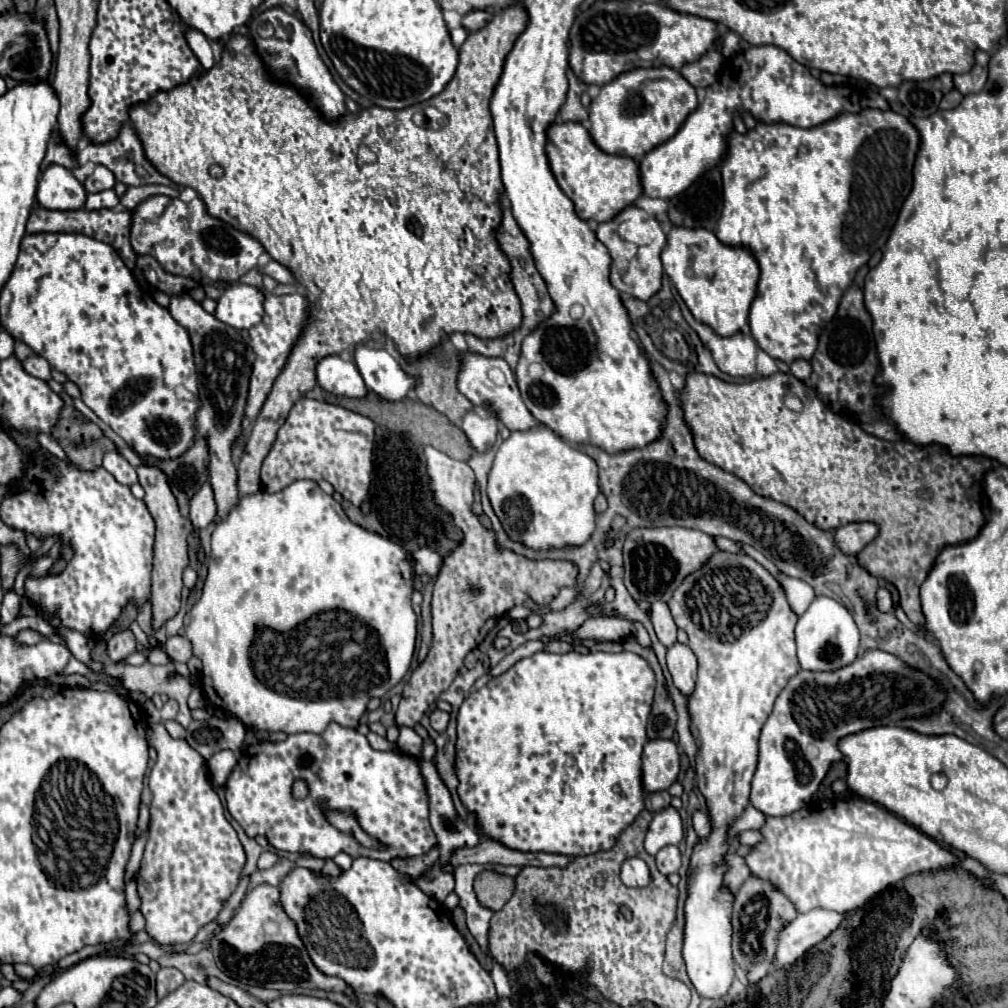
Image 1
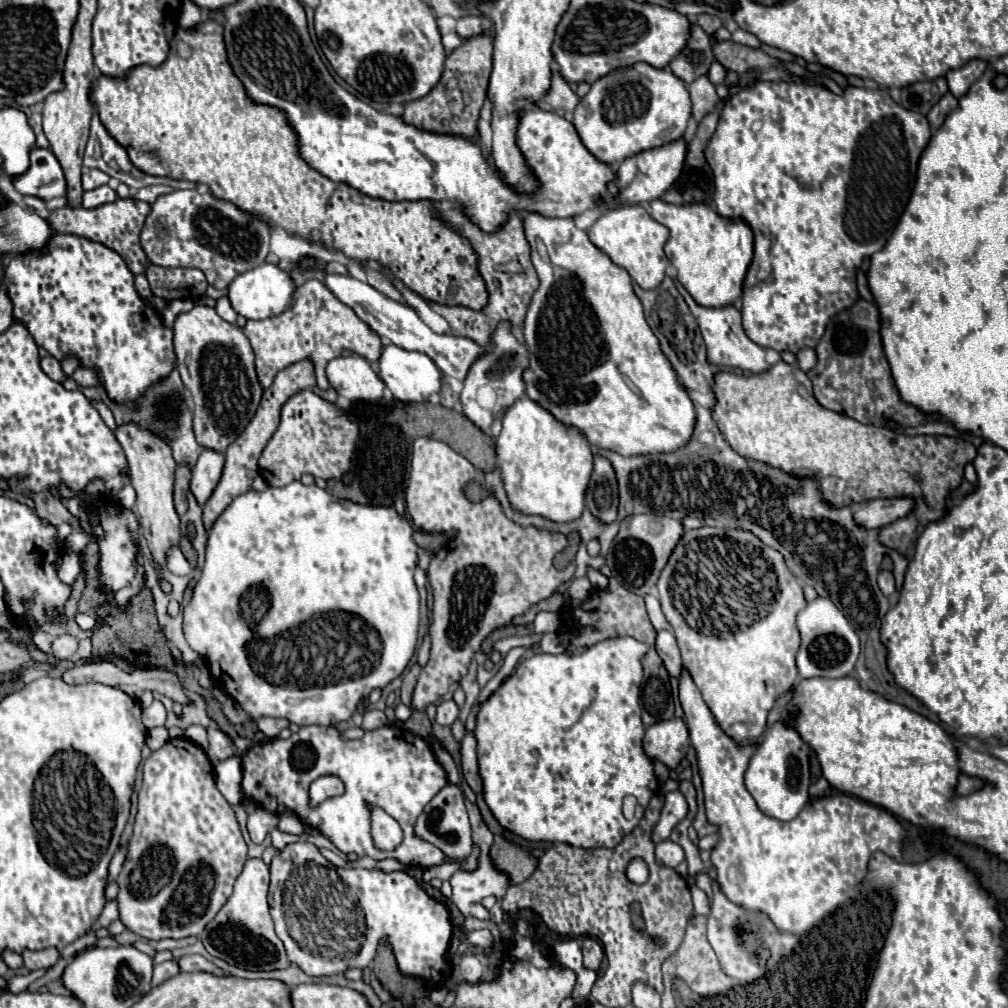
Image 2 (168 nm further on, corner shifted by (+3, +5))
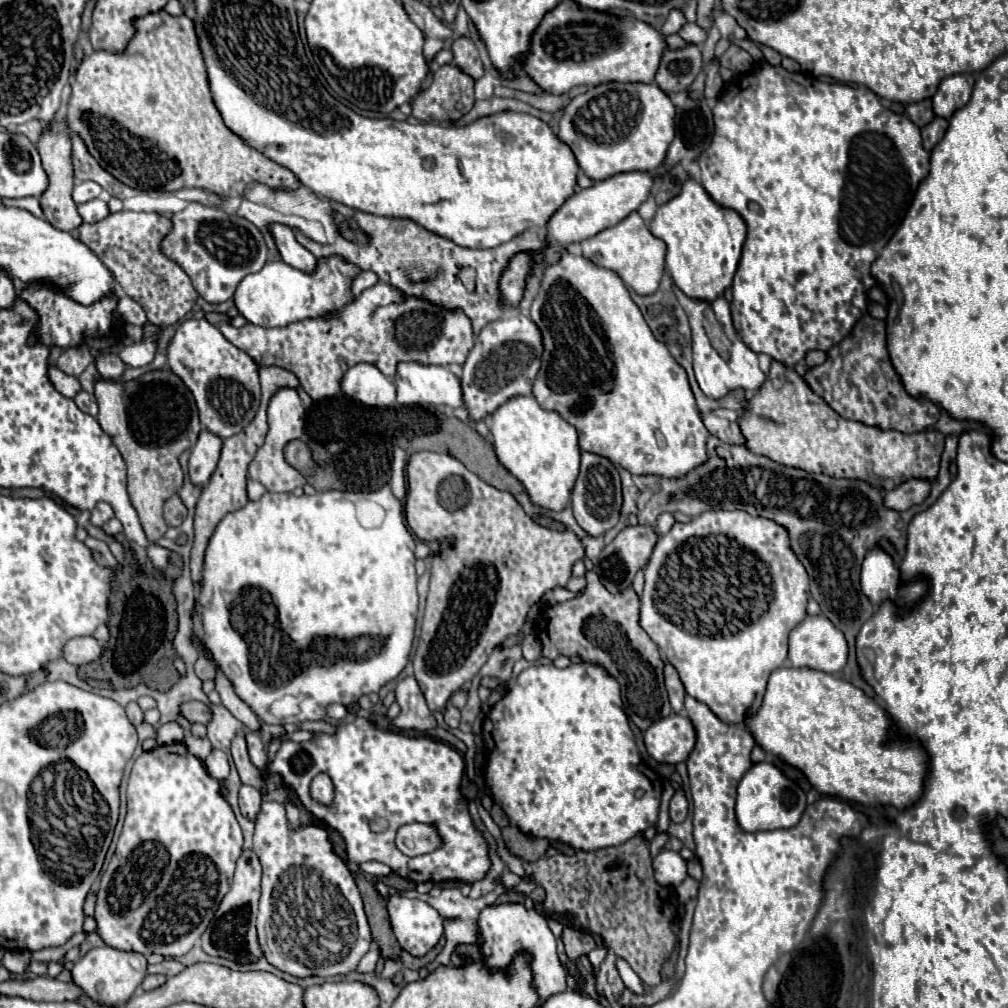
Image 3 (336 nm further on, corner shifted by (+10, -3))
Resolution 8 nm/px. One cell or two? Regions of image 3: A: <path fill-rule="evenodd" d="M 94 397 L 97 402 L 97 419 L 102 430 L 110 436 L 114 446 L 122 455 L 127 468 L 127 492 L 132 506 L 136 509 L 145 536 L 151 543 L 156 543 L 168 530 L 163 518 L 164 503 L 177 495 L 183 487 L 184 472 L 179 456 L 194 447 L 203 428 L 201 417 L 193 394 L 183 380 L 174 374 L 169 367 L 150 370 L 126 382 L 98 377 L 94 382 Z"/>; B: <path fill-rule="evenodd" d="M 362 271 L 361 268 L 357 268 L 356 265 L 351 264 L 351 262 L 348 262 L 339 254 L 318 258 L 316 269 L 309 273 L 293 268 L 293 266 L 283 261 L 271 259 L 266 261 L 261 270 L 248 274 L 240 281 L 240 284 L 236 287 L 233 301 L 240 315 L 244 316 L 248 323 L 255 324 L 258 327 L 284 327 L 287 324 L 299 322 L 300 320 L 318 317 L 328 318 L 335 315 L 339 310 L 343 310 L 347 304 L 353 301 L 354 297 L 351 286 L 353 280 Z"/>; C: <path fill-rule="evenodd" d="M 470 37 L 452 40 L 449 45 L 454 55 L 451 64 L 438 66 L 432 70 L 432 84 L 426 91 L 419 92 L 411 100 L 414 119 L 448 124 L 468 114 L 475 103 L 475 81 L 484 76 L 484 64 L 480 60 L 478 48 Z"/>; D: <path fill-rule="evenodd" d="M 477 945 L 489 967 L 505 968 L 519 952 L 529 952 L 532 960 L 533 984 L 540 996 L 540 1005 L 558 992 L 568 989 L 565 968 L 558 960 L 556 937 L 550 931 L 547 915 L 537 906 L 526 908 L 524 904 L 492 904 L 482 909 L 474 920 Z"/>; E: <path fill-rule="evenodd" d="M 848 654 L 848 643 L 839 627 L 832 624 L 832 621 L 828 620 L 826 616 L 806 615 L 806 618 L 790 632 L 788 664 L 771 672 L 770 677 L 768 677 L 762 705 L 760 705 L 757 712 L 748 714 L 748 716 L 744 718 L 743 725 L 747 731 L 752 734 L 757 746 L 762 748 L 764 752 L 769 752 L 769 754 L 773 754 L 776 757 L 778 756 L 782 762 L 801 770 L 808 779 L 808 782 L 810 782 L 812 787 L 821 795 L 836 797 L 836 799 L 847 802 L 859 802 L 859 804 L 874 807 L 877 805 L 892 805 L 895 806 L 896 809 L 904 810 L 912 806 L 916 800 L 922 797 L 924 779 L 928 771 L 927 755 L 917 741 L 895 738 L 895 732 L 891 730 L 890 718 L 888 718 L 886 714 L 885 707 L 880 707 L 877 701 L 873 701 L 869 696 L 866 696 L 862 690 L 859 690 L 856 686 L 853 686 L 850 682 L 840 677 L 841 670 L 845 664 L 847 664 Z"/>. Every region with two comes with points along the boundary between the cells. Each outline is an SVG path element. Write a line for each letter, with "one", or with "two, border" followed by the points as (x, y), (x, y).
A: one
B: one
C: two, border (451, 64), (466, 73), (474, 81)
D: one
E: two, border (788, 664), (790, 663), (794, 667), (807, 666), (828, 673), (839, 674)

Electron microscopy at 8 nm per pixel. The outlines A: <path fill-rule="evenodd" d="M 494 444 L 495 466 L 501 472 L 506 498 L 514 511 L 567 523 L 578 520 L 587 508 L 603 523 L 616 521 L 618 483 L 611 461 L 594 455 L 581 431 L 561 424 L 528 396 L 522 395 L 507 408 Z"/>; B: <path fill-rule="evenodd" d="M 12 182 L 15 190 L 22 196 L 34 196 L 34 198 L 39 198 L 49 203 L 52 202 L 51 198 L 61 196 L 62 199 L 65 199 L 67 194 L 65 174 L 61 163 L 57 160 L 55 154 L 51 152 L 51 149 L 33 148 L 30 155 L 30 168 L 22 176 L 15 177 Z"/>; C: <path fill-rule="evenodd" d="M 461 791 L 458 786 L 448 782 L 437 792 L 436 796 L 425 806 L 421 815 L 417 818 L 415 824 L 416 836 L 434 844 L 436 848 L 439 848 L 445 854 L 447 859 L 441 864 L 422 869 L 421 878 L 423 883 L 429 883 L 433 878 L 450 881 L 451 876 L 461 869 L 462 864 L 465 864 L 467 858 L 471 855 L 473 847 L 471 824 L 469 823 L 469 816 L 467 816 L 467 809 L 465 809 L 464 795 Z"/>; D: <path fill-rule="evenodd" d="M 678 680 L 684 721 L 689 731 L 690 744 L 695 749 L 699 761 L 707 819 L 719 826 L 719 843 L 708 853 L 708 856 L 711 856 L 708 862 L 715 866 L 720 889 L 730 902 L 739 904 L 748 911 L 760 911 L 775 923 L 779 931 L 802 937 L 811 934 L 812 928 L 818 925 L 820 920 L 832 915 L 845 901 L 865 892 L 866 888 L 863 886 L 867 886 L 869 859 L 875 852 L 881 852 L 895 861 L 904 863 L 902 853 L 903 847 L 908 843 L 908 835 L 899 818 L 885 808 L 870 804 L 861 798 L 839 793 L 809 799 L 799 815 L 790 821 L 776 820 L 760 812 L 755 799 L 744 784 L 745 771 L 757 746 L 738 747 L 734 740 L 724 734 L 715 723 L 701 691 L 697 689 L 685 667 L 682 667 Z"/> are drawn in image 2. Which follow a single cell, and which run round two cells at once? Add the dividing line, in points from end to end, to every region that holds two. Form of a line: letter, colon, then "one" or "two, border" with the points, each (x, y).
A: two, border (594, 455), (593, 468), (584, 495), (586, 507)
B: one
C: one
D: one

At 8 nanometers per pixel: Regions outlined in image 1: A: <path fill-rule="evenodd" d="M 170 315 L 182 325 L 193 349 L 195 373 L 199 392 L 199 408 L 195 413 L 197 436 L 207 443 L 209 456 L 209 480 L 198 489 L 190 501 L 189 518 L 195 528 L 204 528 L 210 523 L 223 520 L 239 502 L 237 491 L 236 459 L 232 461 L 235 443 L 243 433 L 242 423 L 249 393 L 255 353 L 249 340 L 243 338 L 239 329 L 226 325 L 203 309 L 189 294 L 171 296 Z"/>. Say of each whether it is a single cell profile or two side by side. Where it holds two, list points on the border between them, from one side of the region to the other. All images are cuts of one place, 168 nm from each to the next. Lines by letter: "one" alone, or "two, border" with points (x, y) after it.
A: two, border (209, 480), (214, 495), (217, 518)

